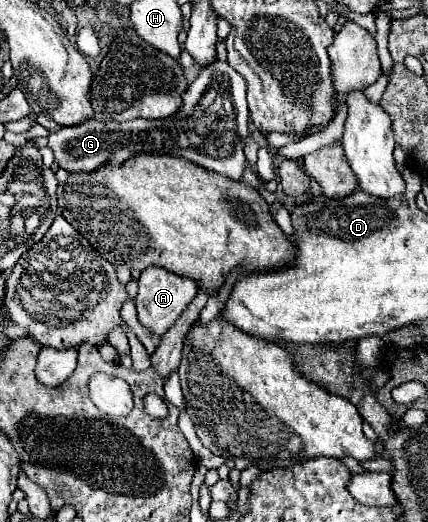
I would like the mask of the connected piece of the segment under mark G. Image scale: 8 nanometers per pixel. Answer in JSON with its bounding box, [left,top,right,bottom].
[48,62,250,180]

